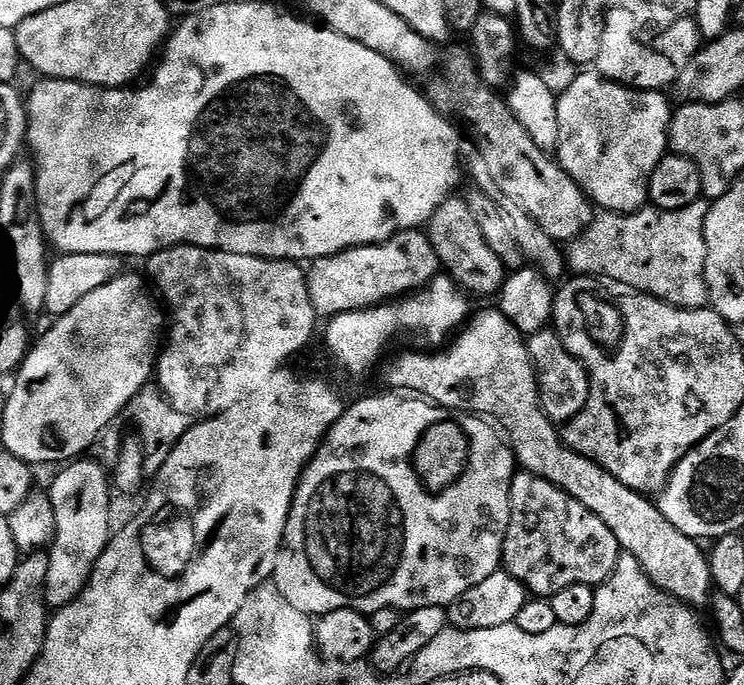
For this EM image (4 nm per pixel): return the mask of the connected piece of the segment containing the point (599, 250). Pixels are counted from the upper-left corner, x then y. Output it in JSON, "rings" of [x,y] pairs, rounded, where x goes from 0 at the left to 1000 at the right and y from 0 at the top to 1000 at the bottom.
{"rings":[[[942,289],[934,292],[927,301],[922,301],[917,307],[906,307],[905,309],[892,309],[887,304],[867,301],[859,309],[845,309],[835,312],[832,309],[808,308],[805,312],[797,314],[793,330],[786,336],[777,349],[767,352],[761,362],[761,391],[765,399],[773,400],[780,406],[808,406],[813,403],[817,409],[824,409],[828,415],[840,415],[840,422],[848,423],[855,429],[878,432],[886,438],[892,438],[898,444],[905,444],[907,450],[950,450],[954,439],[952,436],[952,413],[946,404],[949,394],[949,347],[946,346],[946,331],[949,330],[949,318],[952,317],[953,293]]]}

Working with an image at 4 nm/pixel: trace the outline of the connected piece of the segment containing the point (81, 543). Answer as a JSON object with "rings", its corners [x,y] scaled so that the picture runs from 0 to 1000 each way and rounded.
{"rings":[[[108,669],[91,674],[70,701],[67,723],[73,739],[75,782],[70,787],[65,813],[65,851],[59,860],[59,874],[70,891],[79,891],[87,882],[97,882],[110,867],[124,842],[132,815],[142,803],[151,771],[151,724],[153,714],[148,705],[141,679],[130,677],[122,669]]]}

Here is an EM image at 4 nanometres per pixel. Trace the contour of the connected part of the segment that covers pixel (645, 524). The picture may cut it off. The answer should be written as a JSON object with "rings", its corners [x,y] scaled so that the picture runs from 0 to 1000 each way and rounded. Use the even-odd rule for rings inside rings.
{"rings":[[[669,453],[645,455],[641,461],[638,457],[601,505],[590,511],[570,512],[575,514],[543,514],[527,527],[523,524],[515,533],[516,555],[522,559],[517,562],[538,575],[552,575],[579,584],[587,596],[603,596],[606,601],[633,604],[665,616],[680,632],[695,679],[703,688],[727,695],[734,704],[750,709],[761,721],[766,721],[766,727],[782,733],[782,739],[788,739],[793,750],[804,750],[804,756],[809,756],[809,762],[815,762],[816,771],[825,778],[825,785],[831,785],[835,806],[845,806],[852,809],[852,815],[858,815],[858,826],[863,826],[879,855],[884,855],[891,864],[931,891],[941,891],[945,882],[948,886],[953,880],[960,854],[948,801],[937,790],[917,780],[917,774],[901,768],[890,745],[878,731],[875,736],[871,731],[875,728],[867,720],[841,711],[835,701],[825,698],[825,692],[758,650],[757,635],[726,591],[720,542],[715,533],[706,486],[695,482],[685,464],[680,464]]]}

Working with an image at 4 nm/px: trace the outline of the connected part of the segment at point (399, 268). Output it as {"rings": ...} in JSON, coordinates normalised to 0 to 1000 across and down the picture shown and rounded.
{"rings":[[[569,337],[538,339],[513,356],[493,356],[489,362],[472,362],[453,374],[418,381],[413,399],[417,441],[430,464],[503,450],[507,444],[563,426],[591,396],[589,371]]]}

